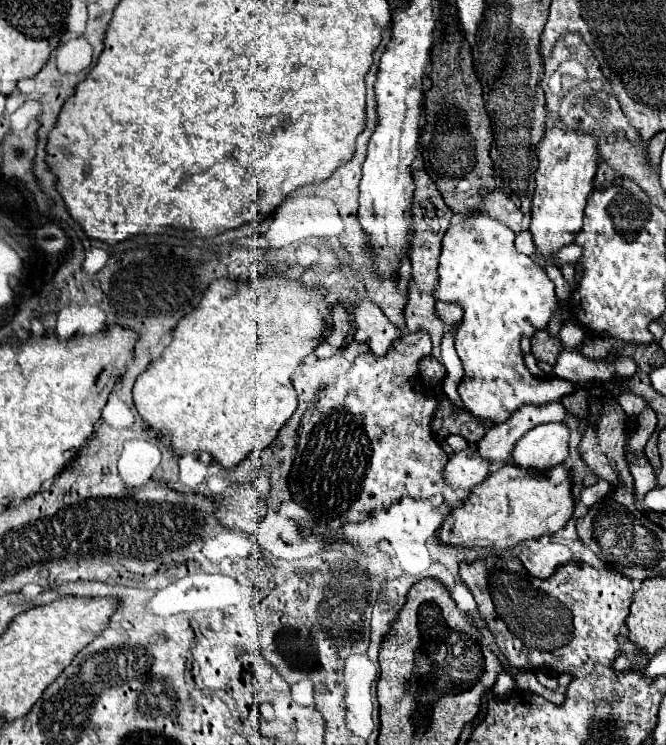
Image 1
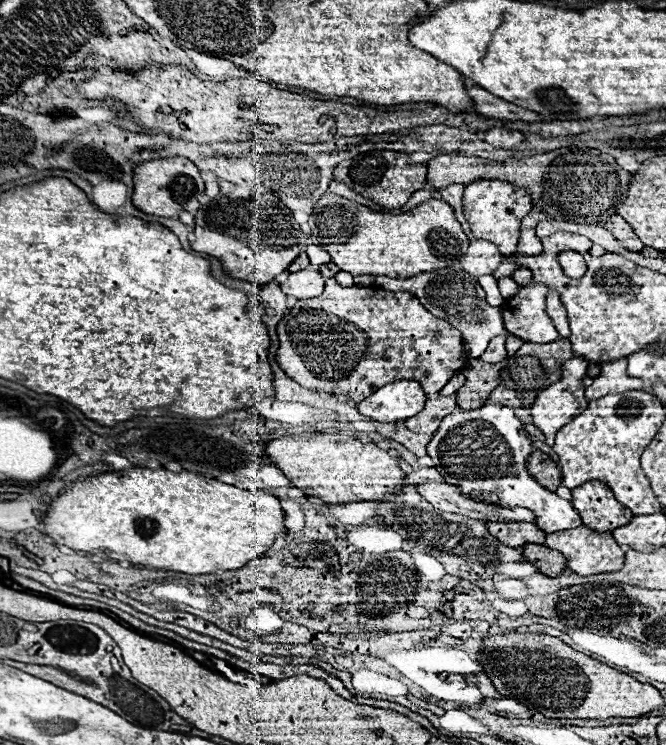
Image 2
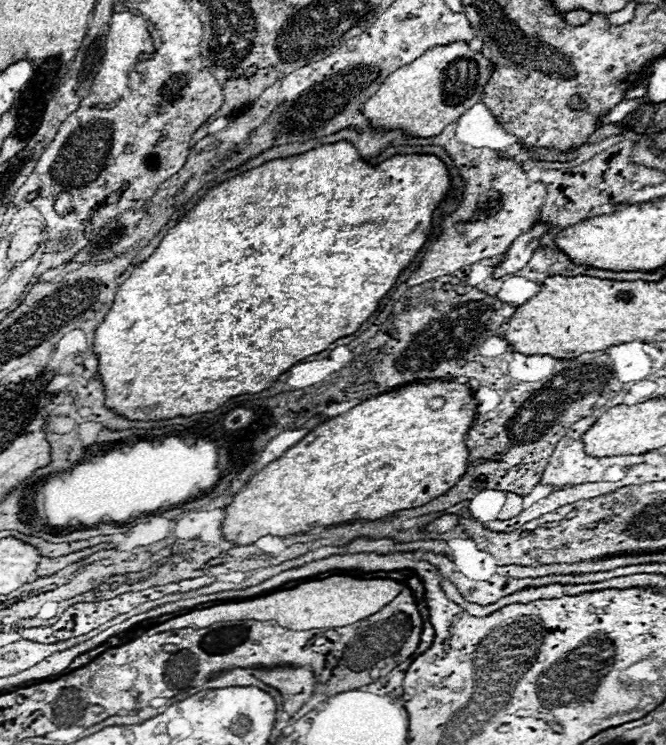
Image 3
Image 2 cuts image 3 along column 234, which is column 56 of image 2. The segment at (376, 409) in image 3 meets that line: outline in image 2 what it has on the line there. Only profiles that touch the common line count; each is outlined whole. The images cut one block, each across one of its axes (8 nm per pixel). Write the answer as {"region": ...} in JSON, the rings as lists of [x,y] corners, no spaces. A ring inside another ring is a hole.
{"region":[[[132,466],[130,470],[122,472],[90,476],[82,482],[74,482],[68,490],[62,490],[48,504],[48,510],[44,514],[44,532],[56,544],[68,546],[72,550],[102,550],[116,562],[130,562],[146,568],[198,576],[210,574],[216,568],[244,568],[246,564],[250,564],[250,560],[268,552],[276,536],[286,534],[286,528],[280,500],[262,489],[248,492],[190,470],[170,472],[166,468],[152,470],[144,466]]]}

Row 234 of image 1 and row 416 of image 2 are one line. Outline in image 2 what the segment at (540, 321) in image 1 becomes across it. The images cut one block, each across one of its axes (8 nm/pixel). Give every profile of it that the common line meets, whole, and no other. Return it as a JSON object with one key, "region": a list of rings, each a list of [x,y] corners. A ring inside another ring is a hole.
{"region":[[[486,402],[476,410],[454,410],[444,416],[426,450],[434,460],[434,468],[446,482],[458,486],[466,498],[486,500],[486,504],[498,504],[502,508],[530,508],[536,516],[538,528],[546,534],[582,526],[570,500],[546,490],[530,476],[526,460],[532,452],[532,440],[524,430],[524,424],[514,416],[514,410],[504,404]]]}

